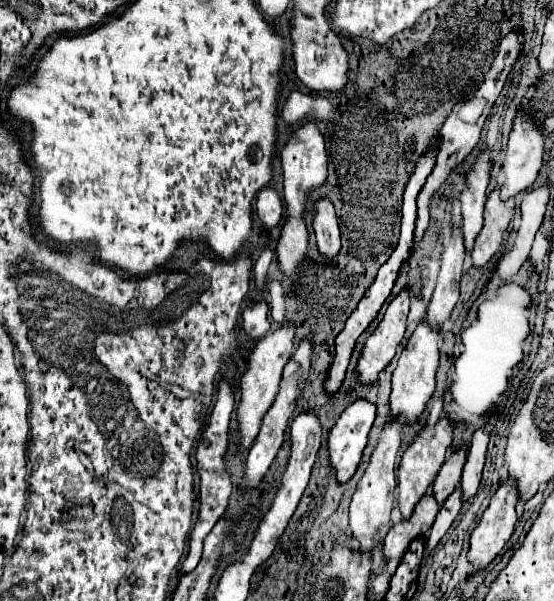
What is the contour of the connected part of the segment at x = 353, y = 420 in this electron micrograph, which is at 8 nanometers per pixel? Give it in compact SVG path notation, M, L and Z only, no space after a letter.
M357 399L341 413L337 423L333 425L329 433L329 455L331 467L337 471L337 479L341 483L355 473L373 421L375 405L367 399Z

